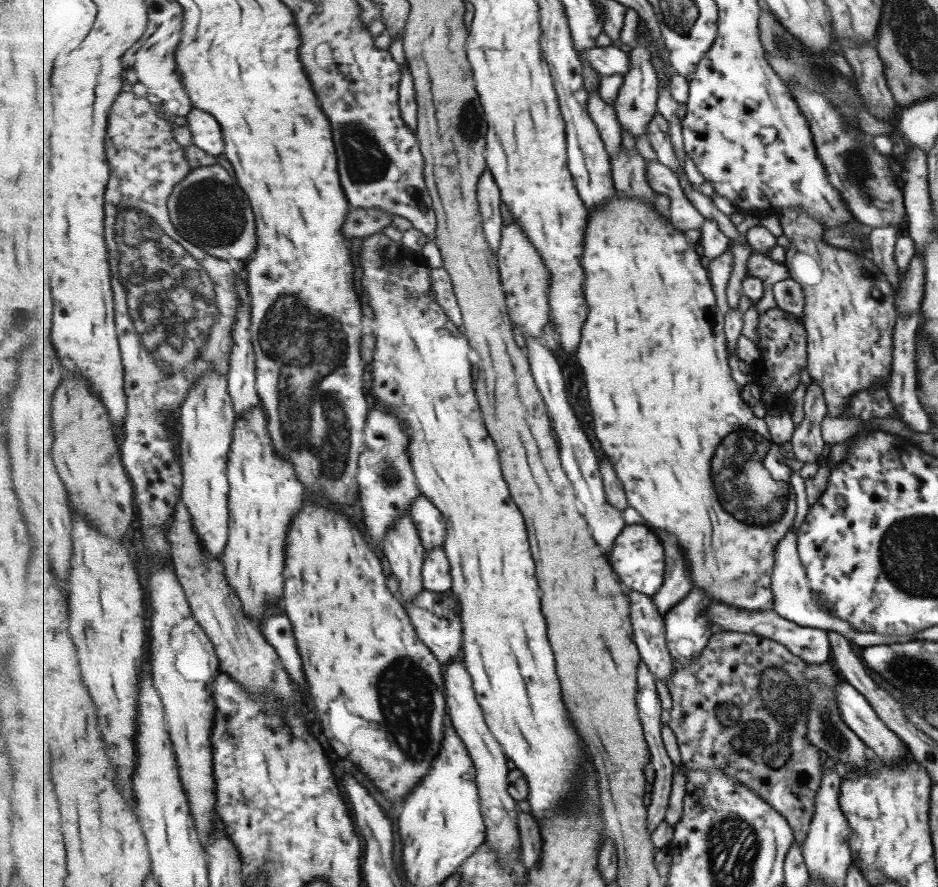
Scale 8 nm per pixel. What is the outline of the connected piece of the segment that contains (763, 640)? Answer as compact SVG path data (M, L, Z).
M717 630L710 638L709 644L703 653L697 657L697 661L683 665L679 661L674 661L673 677L668 680L668 690L672 696L672 707L670 709L670 721L668 726L674 730L680 752L682 753L682 764L688 769L723 769L727 775L737 777L749 788L759 793L765 801L769 801L778 812L788 818L788 822L795 833L795 842L802 844L803 839L808 834L809 818L816 808L817 787L821 782L821 766L819 766L819 750L808 739L808 704L812 696L808 690L802 690L802 686L807 685L803 679L803 670L807 663L801 660L800 656L791 652L784 644L768 637L759 636L757 633L735 632L733 630Z

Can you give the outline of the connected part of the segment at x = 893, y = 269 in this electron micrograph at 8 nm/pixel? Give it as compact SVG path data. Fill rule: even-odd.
M886 227L882 229L870 229L868 242L870 244L869 255L876 268L887 278L891 289L896 291L899 286L899 268L895 263L893 251L897 235L900 233L898 227Z

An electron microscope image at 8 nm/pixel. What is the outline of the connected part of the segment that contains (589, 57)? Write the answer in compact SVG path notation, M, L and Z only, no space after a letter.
M619 46L599 47L585 49L578 52L581 60L587 60L593 69L600 75L621 74L627 76L631 69L629 49Z

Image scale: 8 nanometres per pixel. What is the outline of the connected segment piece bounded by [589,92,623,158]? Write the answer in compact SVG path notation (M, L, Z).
M591 92L589 97L589 114L595 120L607 151L613 158L613 155L617 155L623 149L621 144L621 121L619 121L615 105L607 104L598 92Z

